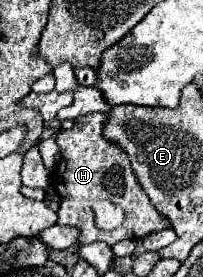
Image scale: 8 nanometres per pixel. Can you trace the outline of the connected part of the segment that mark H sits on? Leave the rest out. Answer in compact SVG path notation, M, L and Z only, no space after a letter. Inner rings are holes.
M89 114L77 118L75 126L71 130L59 130L57 132L57 146L61 148L61 160L53 172L53 188L57 190L61 198L61 206L57 210L59 224L71 224L81 228L79 244L89 244L89 242L107 242L113 246L119 240L131 238L139 240L151 232L159 232L163 228L169 228L171 224L157 214L149 198L145 196L143 188L139 186L131 164L129 156L125 150L105 138L103 126L105 118L109 114ZM99 200L109 200L117 206L123 206L125 210L125 220L121 226L113 230L101 230L95 226L95 216L93 216L93 204Z

